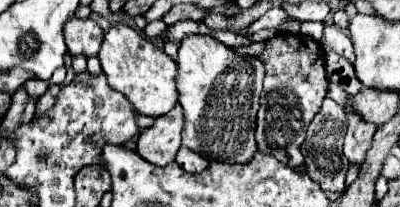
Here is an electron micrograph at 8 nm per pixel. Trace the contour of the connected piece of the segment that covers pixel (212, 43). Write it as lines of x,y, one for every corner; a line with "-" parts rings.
188,36
178,50
176,90
184,110
182,146
202,154
206,160
226,164
248,164
256,154
256,112
260,106
264,64
254,56
234,54
212,36

